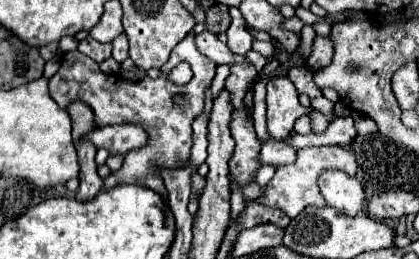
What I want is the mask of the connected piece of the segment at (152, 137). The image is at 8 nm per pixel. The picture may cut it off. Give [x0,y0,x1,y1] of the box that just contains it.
[49,34,217,198]

